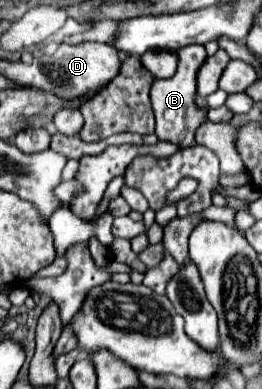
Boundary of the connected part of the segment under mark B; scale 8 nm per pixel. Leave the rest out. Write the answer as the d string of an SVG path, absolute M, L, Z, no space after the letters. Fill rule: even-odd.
M191 44L187 48L181 48L177 52L179 64L177 64L177 72L175 76L167 78L167 80L155 80L153 88L151 88L151 102L153 102L153 112L157 118L157 128L155 134L159 140L167 140L167 142L175 142L181 148L189 148L195 144L195 130L199 128L199 124L205 120L205 110L195 106L195 96L197 96L197 70L199 66L205 62L207 52L203 44Z

